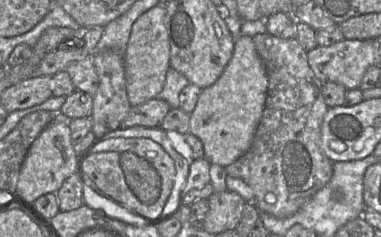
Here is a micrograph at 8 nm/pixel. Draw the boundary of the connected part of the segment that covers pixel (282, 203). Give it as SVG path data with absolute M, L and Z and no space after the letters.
M268 32L257 34L252 38L268 76L265 108L250 149L225 169L227 175L242 179L253 189L254 202L248 203L254 203L259 212L265 212L277 218L287 218L294 215L332 178L333 162L320 147L321 126L329 107L322 95L323 83L309 66L308 51L296 38L282 39Z

